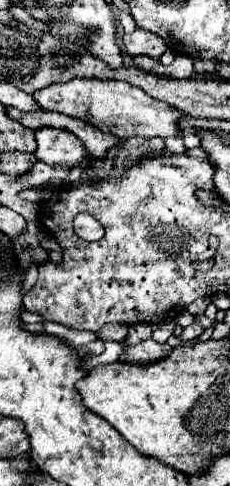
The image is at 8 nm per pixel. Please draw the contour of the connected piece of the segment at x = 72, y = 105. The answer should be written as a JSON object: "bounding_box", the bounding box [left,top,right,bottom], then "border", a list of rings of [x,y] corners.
{"bounding_box":[33,79,181,137],"border":[[[73,79],[67,83],[53,83],[49,87],[43,87],[33,93],[35,101],[41,105],[41,109],[53,109],[57,113],[73,115],[73,117],[85,117],[87,121],[93,121],[99,129],[105,129],[105,133],[113,133],[115,137],[169,137],[179,135],[177,121],[181,119],[181,111],[169,107],[163,101],[155,101],[135,85],[125,85],[125,81],[93,81],[93,79]]]}

